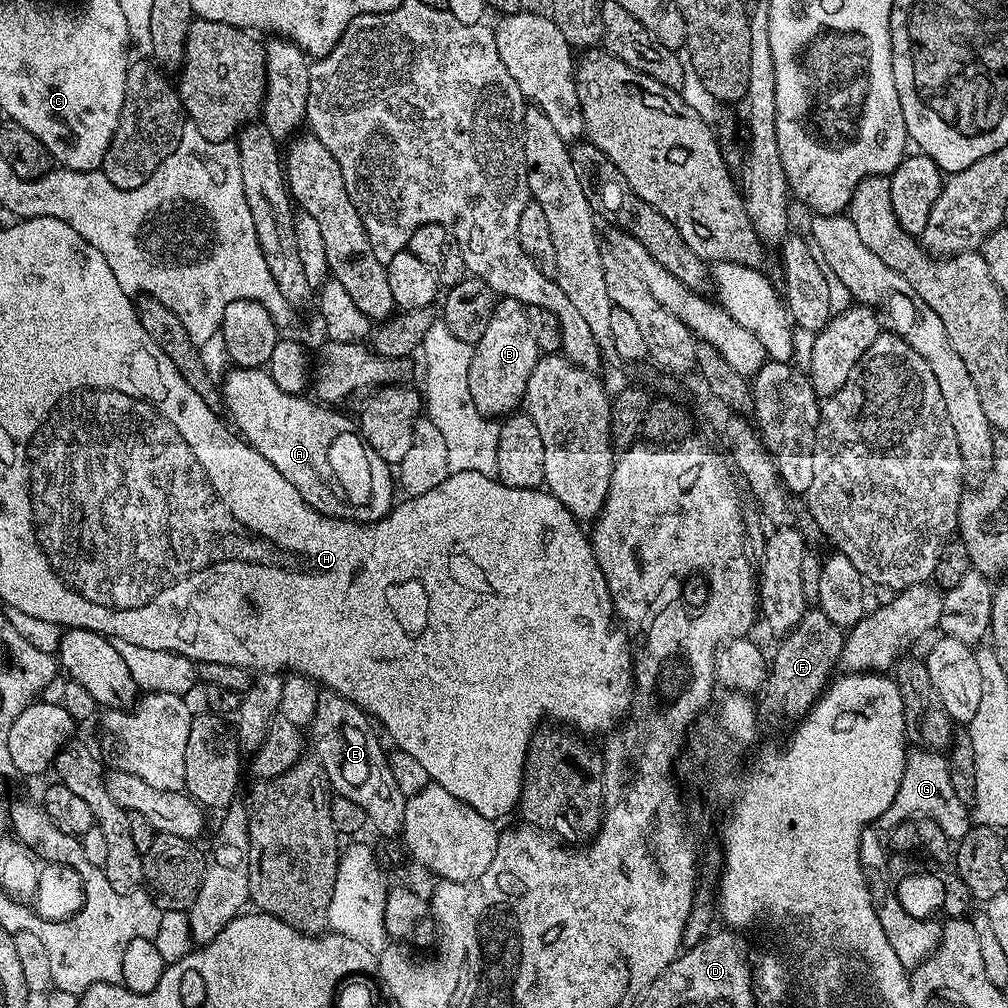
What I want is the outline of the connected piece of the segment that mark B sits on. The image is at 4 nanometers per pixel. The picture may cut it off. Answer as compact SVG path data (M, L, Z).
M509 296L497 299L490 314L490 322L486 330L472 349L472 361L468 363L468 389L474 406L483 416L489 418L503 418L515 413L516 408L525 403L528 395L528 383L530 374L534 370L536 361L540 359L542 351L537 346L534 334L531 332L530 322L527 318L527 307L521 300L515 300Z

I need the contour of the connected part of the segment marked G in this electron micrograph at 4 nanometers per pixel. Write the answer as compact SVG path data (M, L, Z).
M917 749L914 752L909 751L905 755L902 782L898 786L898 792L894 794L894 800L890 802L888 809L880 815L879 827L891 830L908 820L923 818L936 823L949 842L959 842L968 833L970 812L961 803L950 784L948 757L933 749Z

